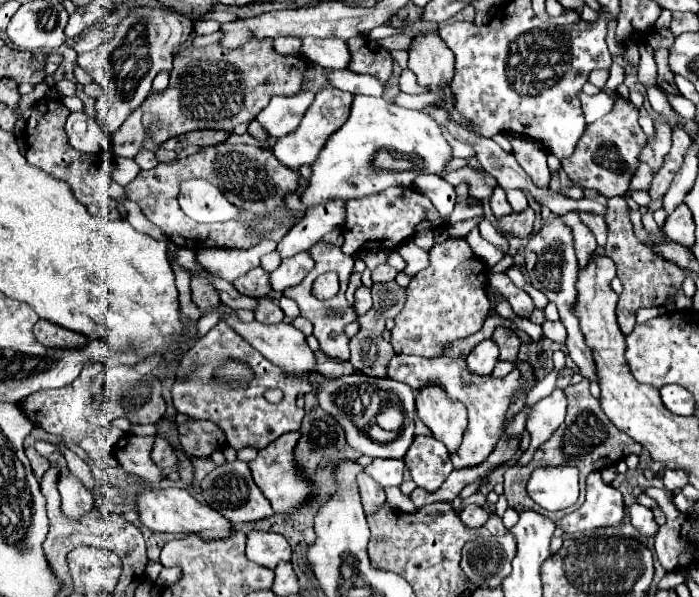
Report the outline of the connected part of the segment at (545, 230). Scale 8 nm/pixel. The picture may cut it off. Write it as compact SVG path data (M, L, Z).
M555 217L551 221L545 221L541 231L529 239L529 243L525 245L525 269L529 275L529 281L535 289L539 289L551 303L557 305L561 323L567 329L567 351L569 357L573 359L573 363L579 367L579 373L589 381L589 383L599 383L597 377L597 369L595 369L595 361L591 357L591 349L585 343L585 337L579 329L579 319L575 317L573 309L575 309L575 297L577 297L577 289L575 289L575 281L577 281L577 255L575 255L575 247L573 247L573 233L571 229L563 223L561 217Z

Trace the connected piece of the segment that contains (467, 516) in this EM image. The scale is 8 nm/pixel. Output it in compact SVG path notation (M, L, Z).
M465 505L463 507L463 513L461 513L461 521L463 525L469 525L469 529L477 529L477 527L483 527L489 519L489 513L479 507L479 505Z

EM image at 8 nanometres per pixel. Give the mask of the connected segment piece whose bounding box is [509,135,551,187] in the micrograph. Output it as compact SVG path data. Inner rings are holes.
M509 135L509 141L513 145L517 163L525 169L533 183L537 187L549 187L551 173L547 169L547 151L543 149L543 145L539 145L539 141L531 141L517 135Z

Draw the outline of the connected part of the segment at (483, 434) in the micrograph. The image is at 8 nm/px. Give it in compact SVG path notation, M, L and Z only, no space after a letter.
M395 355L389 363L389 377L405 385L411 385L411 389L421 389L427 383L441 383L449 397L457 397L461 403L465 403L469 411L469 425L463 433L463 457L451 457L455 469L481 465L493 453L501 437L501 425L505 423L505 413L511 405L511 397L517 391L519 383L517 369L513 369L505 379L493 379L491 375L485 377L471 375L467 371L465 359L451 359L451 357L423 359L415 355Z

